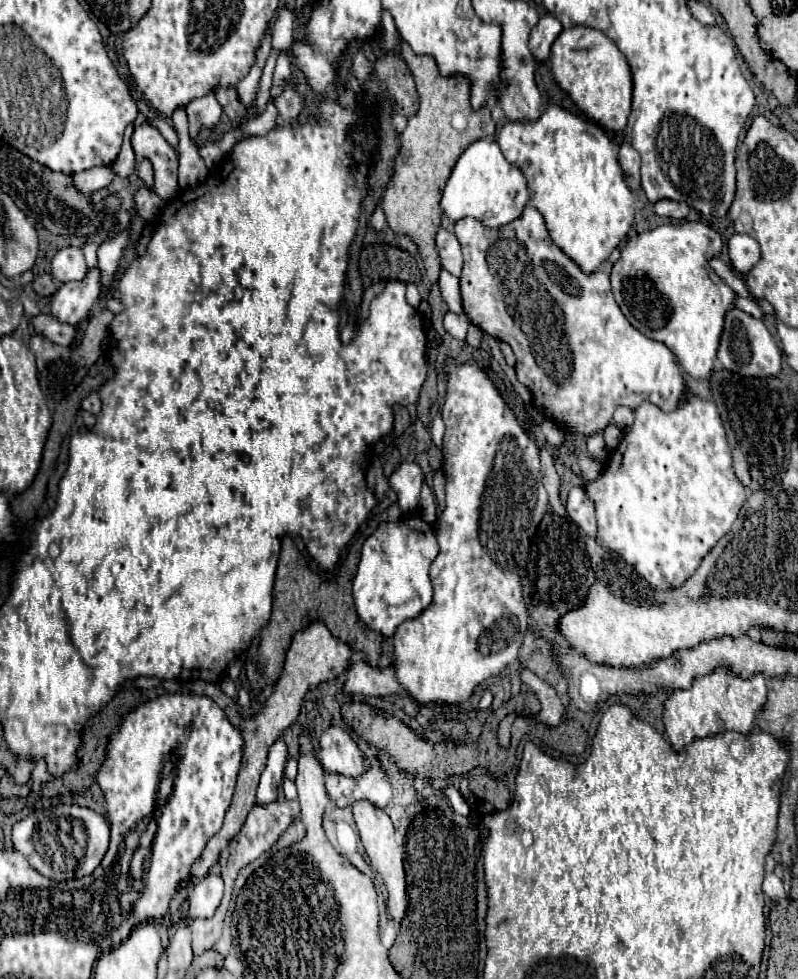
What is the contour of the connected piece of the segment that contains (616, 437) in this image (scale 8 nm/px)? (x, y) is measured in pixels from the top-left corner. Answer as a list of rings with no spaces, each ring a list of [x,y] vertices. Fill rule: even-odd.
[[[611,423],[611,425],[605,427],[603,437],[605,437],[605,445],[611,447],[611,449],[615,449],[619,445],[619,441],[621,441],[621,431],[619,431],[619,427],[615,423]]]

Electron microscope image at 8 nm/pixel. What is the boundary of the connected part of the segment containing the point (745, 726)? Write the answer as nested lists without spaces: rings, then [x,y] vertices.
[[[719,669],[713,675],[695,679],[695,685],[687,691],[673,691],[665,701],[665,733],[671,747],[681,753],[695,739],[715,737],[725,731],[737,731],[751,735],[757,731],[757,713],[767,707],[767,681],[763,675],[755,675],[747,681],[733,677],[727,669]]]

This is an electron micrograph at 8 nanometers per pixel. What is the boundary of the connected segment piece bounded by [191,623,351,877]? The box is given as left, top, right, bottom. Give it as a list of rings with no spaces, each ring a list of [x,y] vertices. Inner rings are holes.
[[[313,623],[309,625],[305,631],[299,631],[295,633],[293,641],[291,641],[291,647],[287,651],[287,659],[285,659],[285,667],[283,667],[283,673],[275,685],[275,691],[273,695],[267,699],[263,711],[253,717],[253,719],[243,719],[239,707],[235,705],[235,701],[231,697],[227,697],[217,685],[213,683],[205,683],[205,681],[197,681],[193,683],[193,689],[195,693],[199,695],[209,695],[229,717],[229,721],[233,725],[239,727],[239,731],[243,733],[243,739],[245,739],[245,749],[243,749],[243,765],[241,765],[241,771],[239,771],[239,777],[237,777],[237,787],[235,787],[235,795],[233,795],[233,803],[225,815],[225,823],[221,827],[219,833],[215,833],[205,851],[201,853],[201,857],[193,863],[191,867],[191,875],[193,877],[205,877],[209,873],[209,867],[213,863],[217,863],[219,859],[219,853],[223,847],[227,847],[227,841],[231,841],[231,837],[235,833],[239,833],[247,813],[251,811],[251,807],[255,805],[255,789],[257,789],[257,783],[259,783],[259,777],[267,765],[267,755],[269,755],[269,749],[275,741],[279,741],[279,737],[295,723],[295,719],[299,717],[301,713],[301,703],[309,691],[309,687],[315,687],[323,681],[329,681],[329,679],[335,679],[339,675],[345,675],[347,671],[347,661],[351,657],[351,649],[349,645],[337,641],[329,629],[323,625],[323,623]]]

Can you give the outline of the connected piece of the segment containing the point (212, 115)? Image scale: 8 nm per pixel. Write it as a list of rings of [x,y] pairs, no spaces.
[[[207,93],[203,97],[193,99],[187,107],[189,115],[189,131],[191,137],[201,129],[201,127],[213,127],[221,119],[221,105],[213,93]]]

